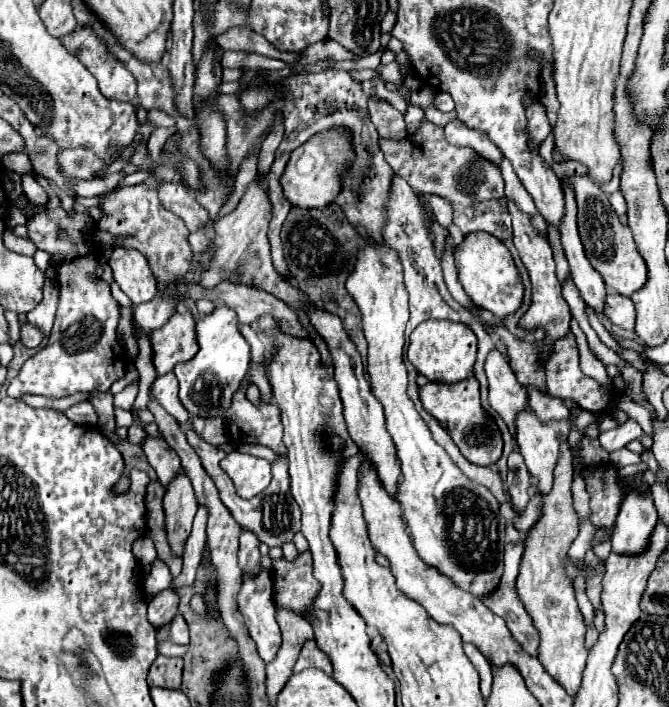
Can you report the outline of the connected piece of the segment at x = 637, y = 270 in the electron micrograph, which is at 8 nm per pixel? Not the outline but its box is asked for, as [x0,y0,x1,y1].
[566,175,648,297]

